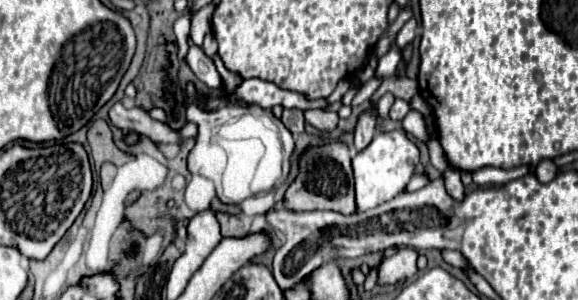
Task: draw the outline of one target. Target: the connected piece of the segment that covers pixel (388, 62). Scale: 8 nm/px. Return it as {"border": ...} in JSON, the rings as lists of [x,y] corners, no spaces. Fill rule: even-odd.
{"border":[[[392,43],[390,51],[380,59],[378,63],[378,69],[376,69],[376,77],[390,77],[396,73],[396,67],[398,63],[402,61],[402,55],[400,55],[400,49],[396,43]]]}

